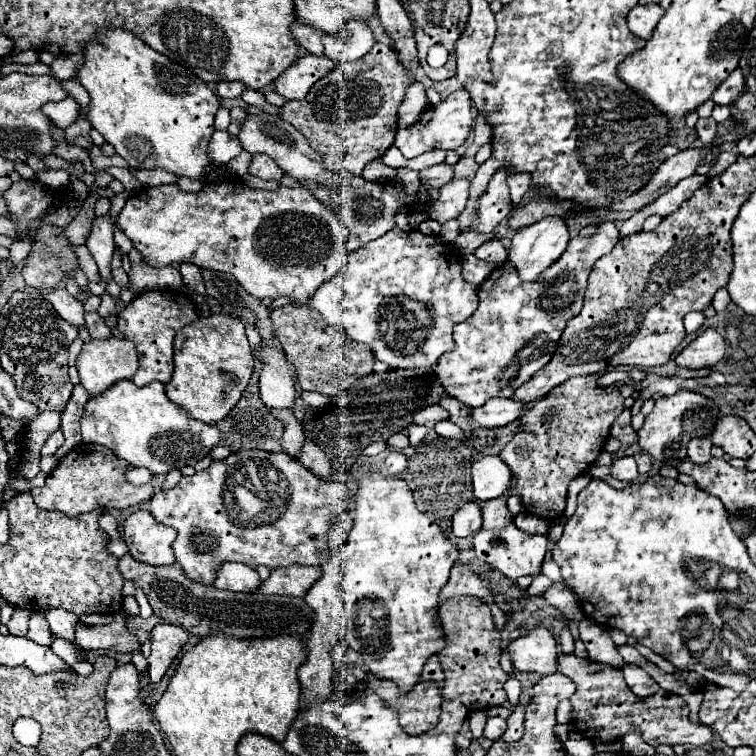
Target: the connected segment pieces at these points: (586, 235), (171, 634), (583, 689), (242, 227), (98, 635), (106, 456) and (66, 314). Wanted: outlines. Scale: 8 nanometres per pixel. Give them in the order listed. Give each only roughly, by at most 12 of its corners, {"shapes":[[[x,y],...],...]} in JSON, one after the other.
{"shapes":[[[615,222],[581,228],[535,282],[511,262],[453,328],[437,382],[465,406],[513,396],[583,308]],[[175,624],[151,630],[149,678],[159,682],[189,634]],[[575,654],[573,726],[589,742],[637,728],[651,746],[713,742],[677,694],[637,698],[621,670]],[[143,186],[145,264],[229,272],[295,304],[347,262],[305,188]],[[123,614],[107,626],[75,630],[83,650],[139,652],[141,640]],[[83,442],[31,496],[69,518],[133,508],[153,486],[127,482],[127,462]],[[65,288],[47,294],[57,314],[73,326],[81,326],[83,304]]]}

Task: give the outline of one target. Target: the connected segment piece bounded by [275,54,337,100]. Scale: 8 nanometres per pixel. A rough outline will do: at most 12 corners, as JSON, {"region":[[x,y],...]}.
{"region":[[307,54],[275,80],[275,92],[301,100],[333,68]]}

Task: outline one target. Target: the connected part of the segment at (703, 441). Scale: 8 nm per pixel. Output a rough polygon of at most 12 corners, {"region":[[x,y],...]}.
{"region":[[693,438],[689,458],[697,464],[711,460],[711,438]]}

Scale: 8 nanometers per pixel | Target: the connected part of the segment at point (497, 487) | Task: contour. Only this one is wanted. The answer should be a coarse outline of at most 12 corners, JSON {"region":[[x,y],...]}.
{"region":[[499,456],[473,464],[477,500],[499,498],[509,486],[509,466]]}

